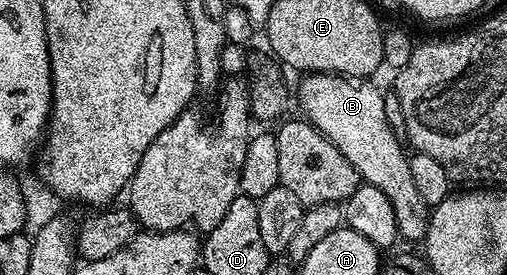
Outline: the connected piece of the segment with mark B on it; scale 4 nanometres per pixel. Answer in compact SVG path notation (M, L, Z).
M311 73L301 80L298 101L306 112L303 113L305 120L329 137L365 184L380 187L380 191L388 195L388 203L392 203L396 215L399 238L403 242L425 242L431 206L424 203L412 179L410 157L402 150L403 142L390 129L384 93L373 85L373 80L340 77L336 73Z

